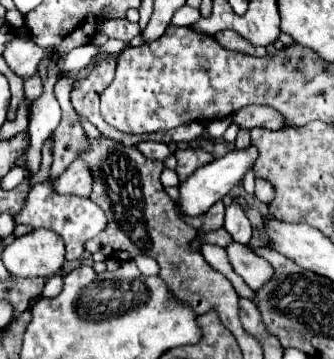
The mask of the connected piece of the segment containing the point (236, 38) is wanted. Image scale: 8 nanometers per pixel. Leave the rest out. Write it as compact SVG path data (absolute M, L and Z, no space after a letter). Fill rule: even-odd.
M223 30L215 36L215 40L225 46L227 50L233 50L233 52L241 52L241 54L249 54L249 56L257 56L257 58L263 58L267 56L267 50L265 48L255 48L255 46L249 46L249 42L245 42L237 32L233 30Z

